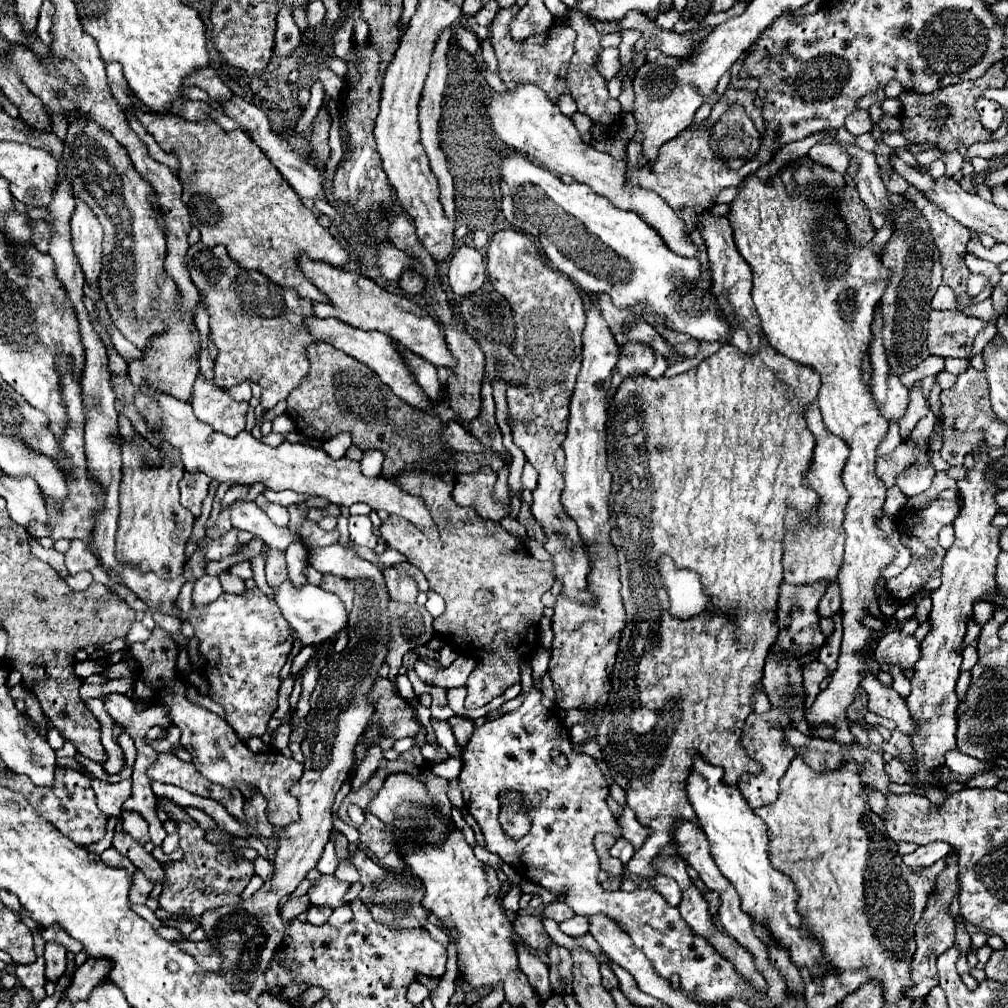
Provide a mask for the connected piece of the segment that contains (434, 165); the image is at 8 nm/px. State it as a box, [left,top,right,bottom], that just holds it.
[420,30,454,220]

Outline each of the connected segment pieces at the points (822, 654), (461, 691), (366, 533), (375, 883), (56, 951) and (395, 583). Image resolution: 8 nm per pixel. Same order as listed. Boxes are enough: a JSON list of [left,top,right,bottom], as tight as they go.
[[818,614,842,674],[447,686,466,716],[348,516,378,550],[350,850,424,926],[44,942,68,982],[382,566,418,604]]

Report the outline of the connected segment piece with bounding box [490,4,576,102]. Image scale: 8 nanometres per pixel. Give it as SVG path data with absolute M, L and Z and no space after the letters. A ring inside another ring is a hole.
M508 6L500 8L494 22L490 24L490 42L492 48L496 50L498 58L498 68L500 68L500 78L508 86L508 90L516 90L520 84L534 84L546 92L552 102L558 102L560 96L568 94L568 84L566 84L566 74L570 66L570 58L574 54L574 40L576 32L568 24L552 24L546 32L542 34L532 34L524 40L514 40L510 36L510 22L514 20L514 14L520 12L520 6Z

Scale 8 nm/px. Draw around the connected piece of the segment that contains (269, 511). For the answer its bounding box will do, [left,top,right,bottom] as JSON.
[254,494,289,527]

